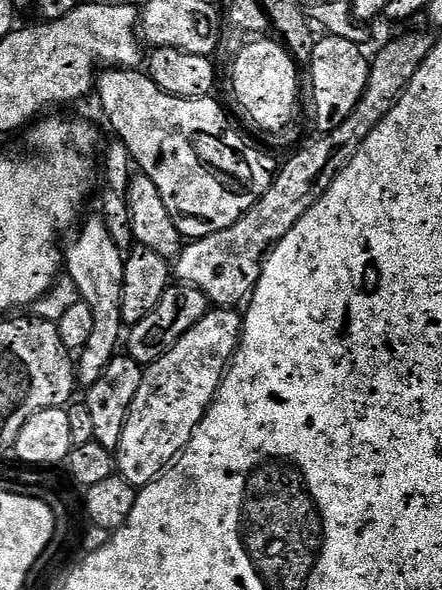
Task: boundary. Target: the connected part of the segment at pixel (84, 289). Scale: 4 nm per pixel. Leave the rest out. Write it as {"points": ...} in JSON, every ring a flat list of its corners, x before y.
{"points":[[98,219,99,221,87,221,83,225,83,230,79,233,79,238,76,239,75,242,72,243,71,246,66,246,65,249,65,273,66,276,71,278,71,282,75,284,77,287,77,291,79,292,81,300,83,300,86,305,89,307,89,311,93,311,93,336,89,339,89,343,85,343,85,347,78,354,77,357,77,381,80,386,90,387,91,385,97,383,99,379,101,379,101,375,105,371,105,367,109,367,109,363,113,360,115,356,117,356,118,347,121,345,121,338,125,333,125,326,123,324,123,316,121,315,121,291,123,290,123,263,125,260,124,250,119,249,117,247,117,243,113,243,113,239,111,238,111,231,107,227,106,220]]}

